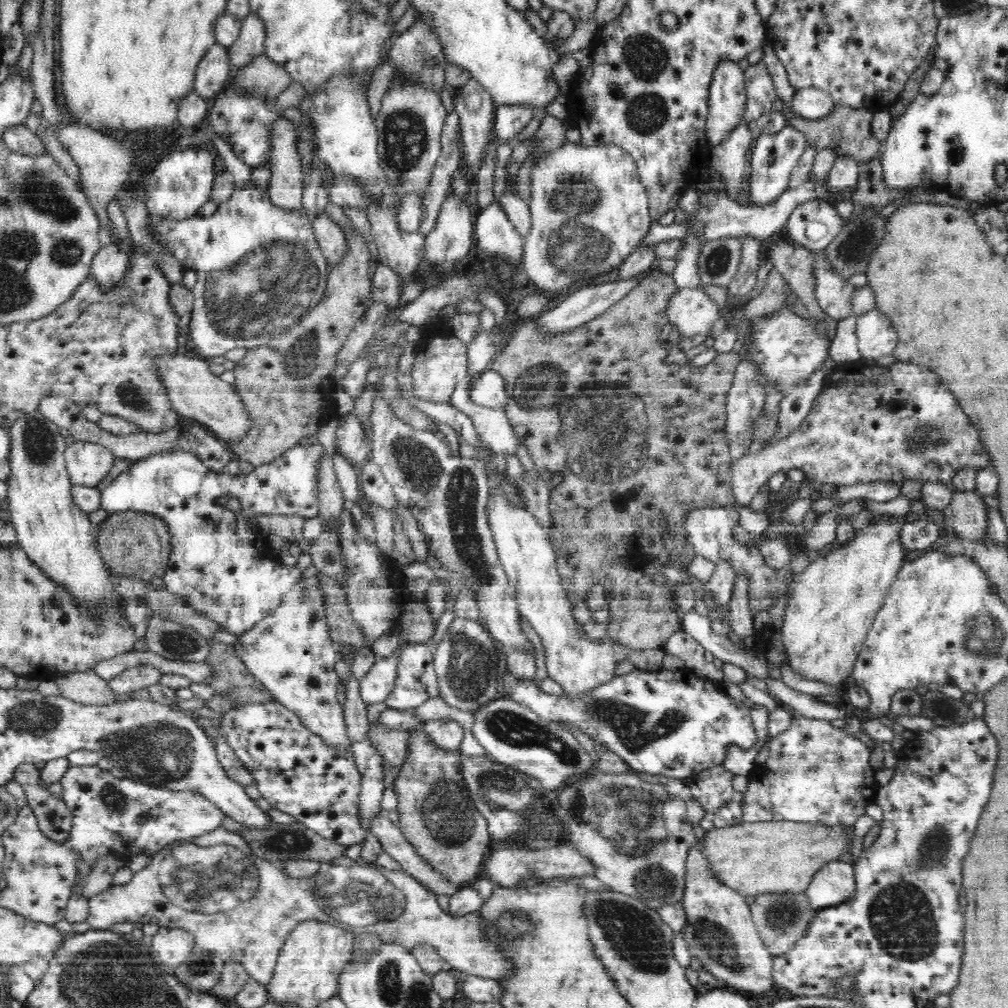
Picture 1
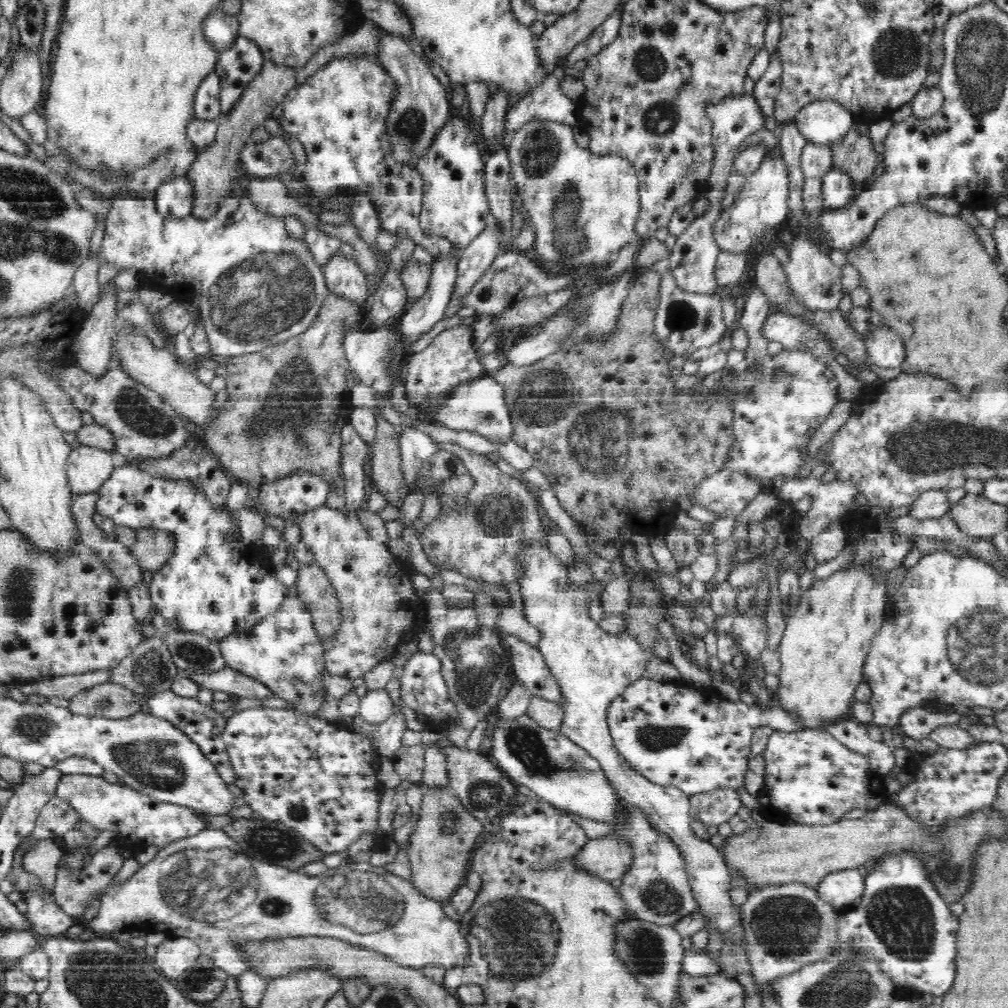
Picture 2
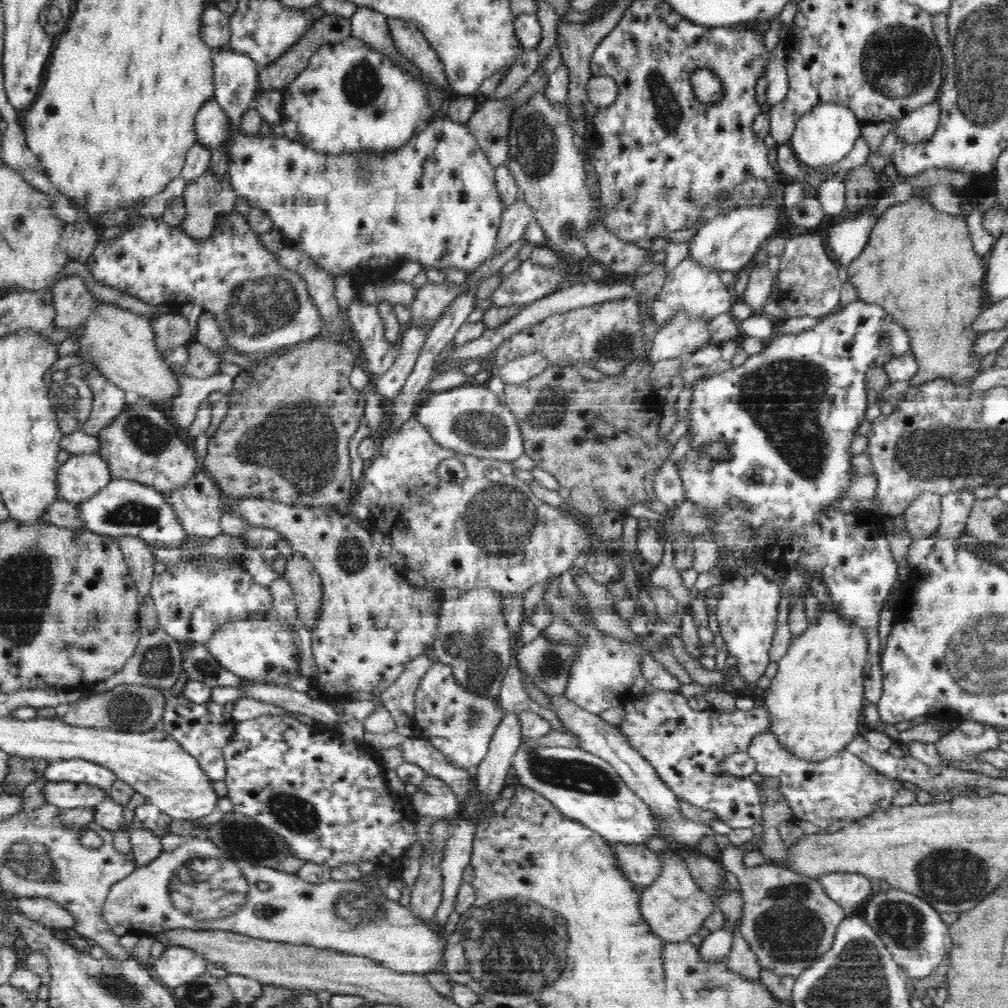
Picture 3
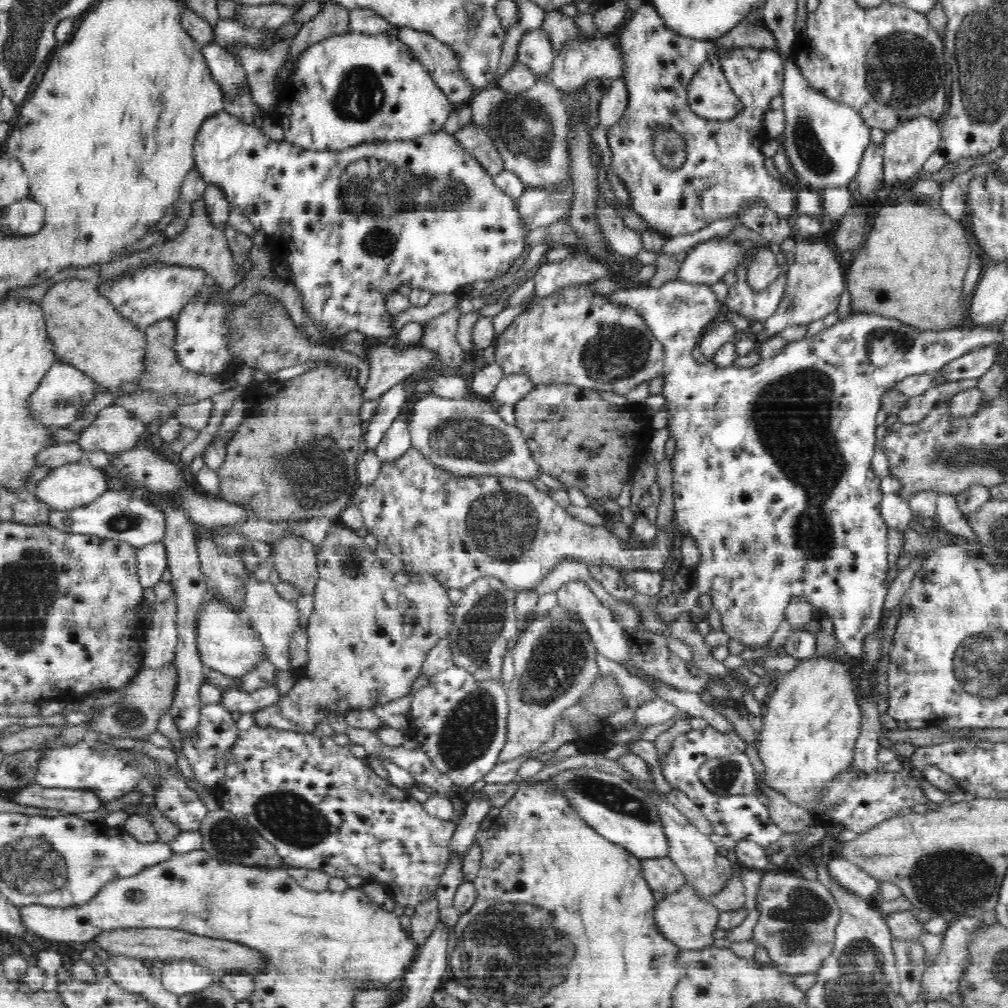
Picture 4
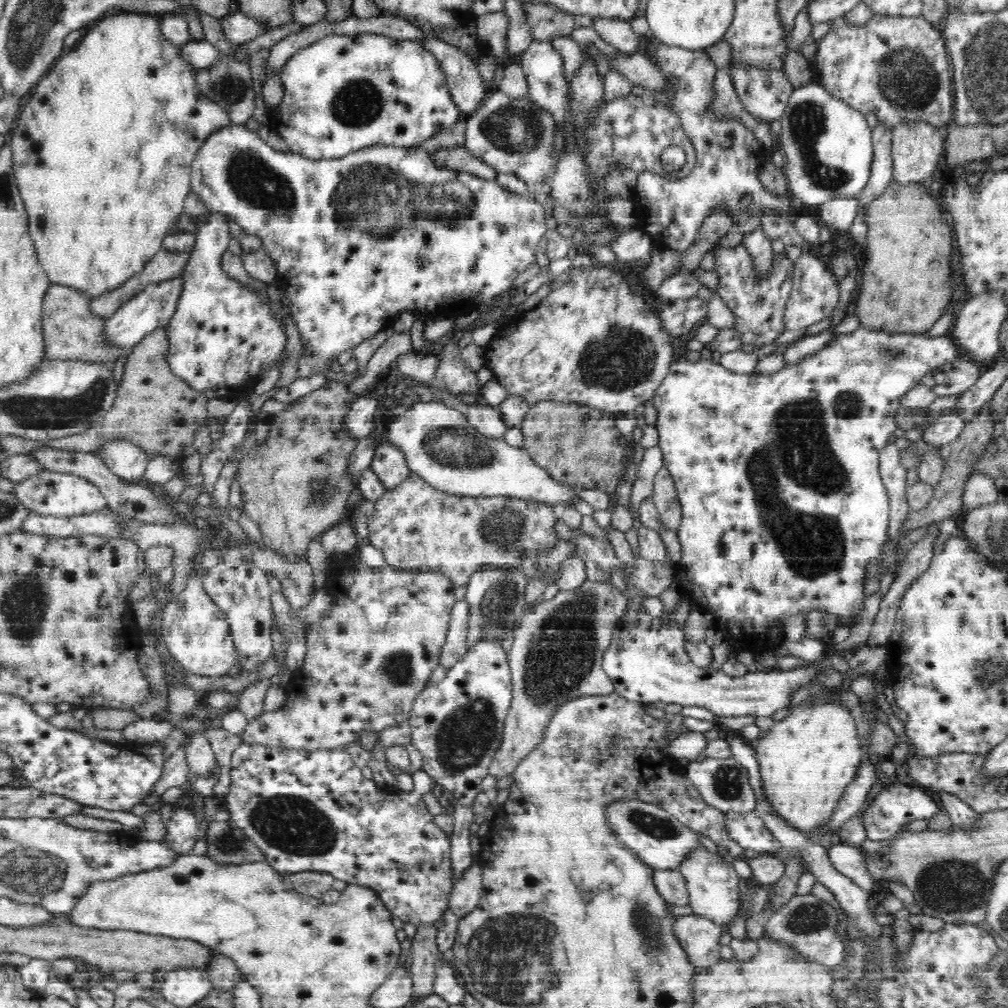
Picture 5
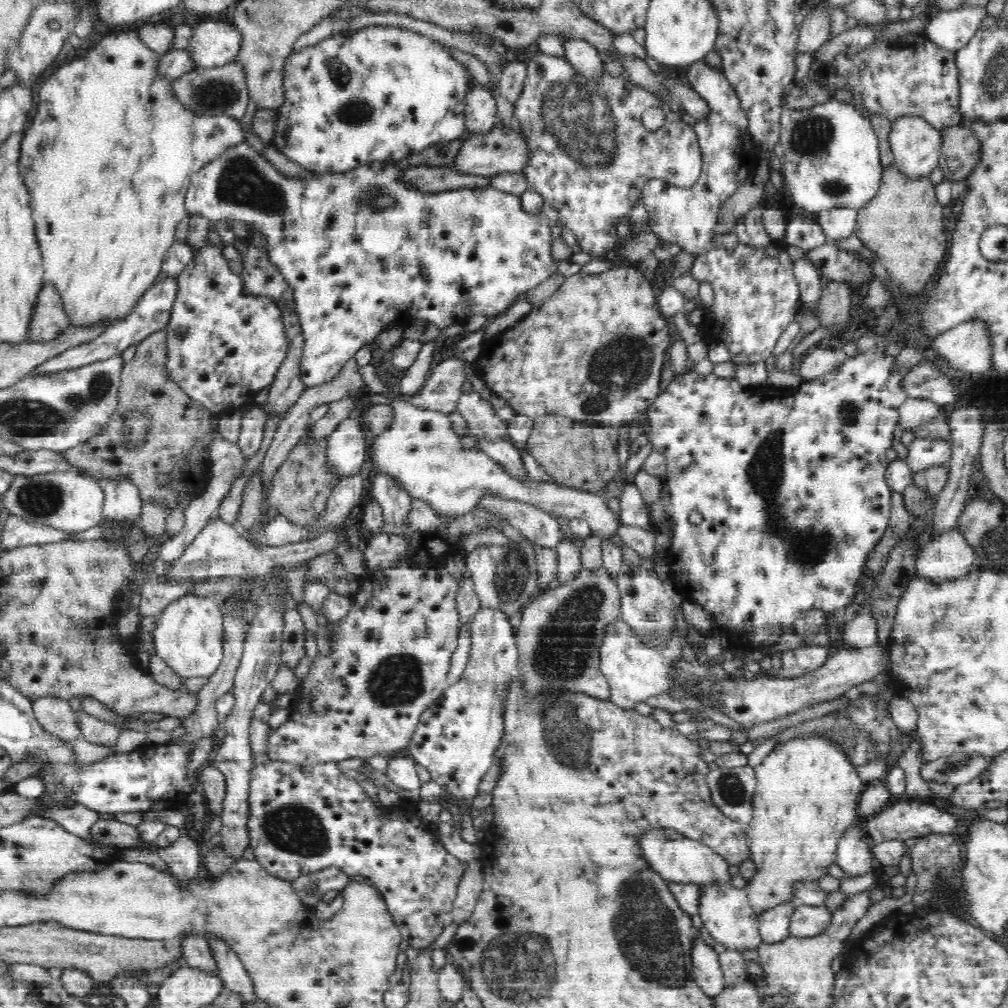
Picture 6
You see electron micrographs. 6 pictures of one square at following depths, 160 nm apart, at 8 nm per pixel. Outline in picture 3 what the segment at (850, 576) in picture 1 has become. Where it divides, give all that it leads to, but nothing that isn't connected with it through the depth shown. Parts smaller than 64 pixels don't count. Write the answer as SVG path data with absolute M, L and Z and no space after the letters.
M828 600L826 612L820 612L816 620L809 624L799 635L791 638L786 654L778 660L776 675L765 690L765 699L759 699L770 713L770 733L796 757L819 761L844 751L849 742L858 734L858 720L865 706L863 672L866 660L870 657L867 650L866 631L862 627L846 623L839 618Z

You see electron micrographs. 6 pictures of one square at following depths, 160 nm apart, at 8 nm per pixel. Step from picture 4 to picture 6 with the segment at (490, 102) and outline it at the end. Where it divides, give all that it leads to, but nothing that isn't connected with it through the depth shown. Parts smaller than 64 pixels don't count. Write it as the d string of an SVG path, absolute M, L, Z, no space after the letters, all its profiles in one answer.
M497 122L489 134L466 134L458 156L450 165L462 174L474 176L493 177L502 173L523 174L524 168L528 164L528 158L530 158L530 147L528 147L528 141L520 129L519 126L507 126Z

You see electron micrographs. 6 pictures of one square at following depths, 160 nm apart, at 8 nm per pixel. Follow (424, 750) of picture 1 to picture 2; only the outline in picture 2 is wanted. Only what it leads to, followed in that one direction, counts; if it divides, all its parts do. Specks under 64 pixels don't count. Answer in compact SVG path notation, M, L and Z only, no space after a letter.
M432 787L422 795L422 804L418 812L418 820L414 826L414 833L410 834L410 844L408 844L408 858L412 868L411 882L416 891L420 891L424 897L430 897L442 903L448 902L458 888L465 884L466 870L468 870L467 856L475 847L478 847L478 838L485 836L482 822L472 817L464 805L449 787Z

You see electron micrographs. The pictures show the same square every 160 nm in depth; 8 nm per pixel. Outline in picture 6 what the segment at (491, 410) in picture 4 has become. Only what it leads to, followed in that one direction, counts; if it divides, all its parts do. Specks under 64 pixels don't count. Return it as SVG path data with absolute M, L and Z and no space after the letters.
M398 398L390 399L389 404L394 418L388 430L379 434L372 444L374 466L378 472L390 474L390 479L394 479L411 499L422 499L436 514L446 515L448 519L461 518L484 496L493 494L504 500L526 502L555 517L582 519L590 525L591 534L601 539L610 539L622 525L618 515L608 508L603 494L568 488L554 481L536 481L531 477L522 481L506 473L500 463L489 458L478 446L464 448L462 437L452 429L448 415L418 408Z

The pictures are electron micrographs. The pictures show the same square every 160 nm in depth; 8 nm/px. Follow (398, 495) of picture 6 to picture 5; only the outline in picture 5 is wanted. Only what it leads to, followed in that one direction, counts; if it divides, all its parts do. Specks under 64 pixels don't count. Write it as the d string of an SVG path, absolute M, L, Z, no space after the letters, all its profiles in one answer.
M384 442L376 448L371 469L374 475L378 476L378 480L386 491L400 486L411 472L407 467L403 452L398 451L398 447L390 446L388 442Z

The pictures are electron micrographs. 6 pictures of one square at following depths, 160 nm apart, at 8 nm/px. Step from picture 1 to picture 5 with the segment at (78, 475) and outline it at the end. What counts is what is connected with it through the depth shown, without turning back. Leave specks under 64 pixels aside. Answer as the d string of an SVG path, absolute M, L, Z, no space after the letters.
M42 471L20 481L13 492L29 512L54 517L90 515L107 506L102 491L89 480L74 474Z

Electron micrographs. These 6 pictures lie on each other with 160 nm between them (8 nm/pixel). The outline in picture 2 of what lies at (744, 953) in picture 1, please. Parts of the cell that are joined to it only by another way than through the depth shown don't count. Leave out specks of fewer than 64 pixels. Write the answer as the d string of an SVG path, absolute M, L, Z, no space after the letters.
M530 543L521 552L521 567L525 568L518 580L524 605L523 616L540 631L539 650L564 696L563 722L559 734L599 760L610 784L617 789L622 800L634 805L639 812L644 812L648 821L680 850L685 860L689 886L698 903L697 912L707 920L705 930L717 930L725 944L734 943L742 947L746 954L747 941L740 905L734 905L730 898L732 876L719 848L709 841L698 839L691 830L690 797L678 788L658 785L636 772L616 750L609 733L609 704L622 695L630 683L642 678L652 653L646 652L640 641L634 640L625 630L607 633L590 618L590 598L600 594L599 583L571 584L566 566L544 543Z

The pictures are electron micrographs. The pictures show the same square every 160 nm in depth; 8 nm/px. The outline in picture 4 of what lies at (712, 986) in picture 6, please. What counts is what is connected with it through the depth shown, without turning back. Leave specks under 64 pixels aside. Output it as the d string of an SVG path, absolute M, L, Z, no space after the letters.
M686 883L673 893L665 894L661 902L657 902L653 917L657 931L677 945L681 951L704 951L713 946L713 932L717 928L719 911L709 900L698 895L691 885Z

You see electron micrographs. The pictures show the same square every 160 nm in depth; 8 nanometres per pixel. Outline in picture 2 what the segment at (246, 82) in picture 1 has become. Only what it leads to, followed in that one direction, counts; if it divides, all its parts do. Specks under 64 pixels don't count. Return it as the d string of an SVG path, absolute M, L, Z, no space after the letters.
M265 60L260 72L254 76L249 86L242 92L236 106L225 115L222 115L222 112L218 114L216 122L219 128L212 146L199 153L188 172L188 178L194 181L192 216L196 219L210 218L218 210L219 204L232 196L232 192L230 194L232 182L238 178L245 178L245 174L237 169L240 151L245 148L252 132L270 118L272 110L276 106L282 105L288 91L296 86L296 71L296 68L271 65L269 61Z

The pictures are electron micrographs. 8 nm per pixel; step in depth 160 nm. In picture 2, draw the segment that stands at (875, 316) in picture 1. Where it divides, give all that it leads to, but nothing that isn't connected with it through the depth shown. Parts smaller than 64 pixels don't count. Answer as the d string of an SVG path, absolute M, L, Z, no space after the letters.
M889 327L878 328L877 331L870 332L868 340L864 340L866 346L866 355L868 355L868 361L880 368L897 368L901 367L906 360L906 348L902 343L898 334L891 330Z

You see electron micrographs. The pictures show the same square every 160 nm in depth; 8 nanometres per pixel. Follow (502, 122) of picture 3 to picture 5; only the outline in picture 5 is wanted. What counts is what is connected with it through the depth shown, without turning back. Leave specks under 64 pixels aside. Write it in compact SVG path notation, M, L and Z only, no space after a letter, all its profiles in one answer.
M464 144L452 148L441 148L433 152L432 159L440 165L446 165L446 168L468 172L486 180L496 180L499 173L488 163L484 163L478 157L470 154Z

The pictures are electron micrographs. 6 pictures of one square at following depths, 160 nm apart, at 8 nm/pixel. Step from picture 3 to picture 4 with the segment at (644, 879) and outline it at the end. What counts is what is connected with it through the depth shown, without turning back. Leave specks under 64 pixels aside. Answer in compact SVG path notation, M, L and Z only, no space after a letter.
M669 856L662 859L641 859L641 862L644 878L652 891L673 893L686 884L685 875Z

